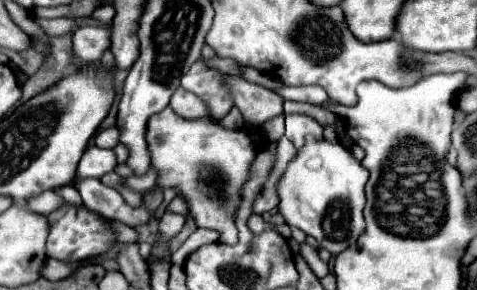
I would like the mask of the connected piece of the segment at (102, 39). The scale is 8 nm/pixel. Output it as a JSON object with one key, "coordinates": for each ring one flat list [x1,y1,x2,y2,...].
{"coordinates":[[94,25,78,27,76,37,72,37,74,53,82,57,82,61,98,63,100,53,104,53,110,45,110,35,112,27,94,27]]}

